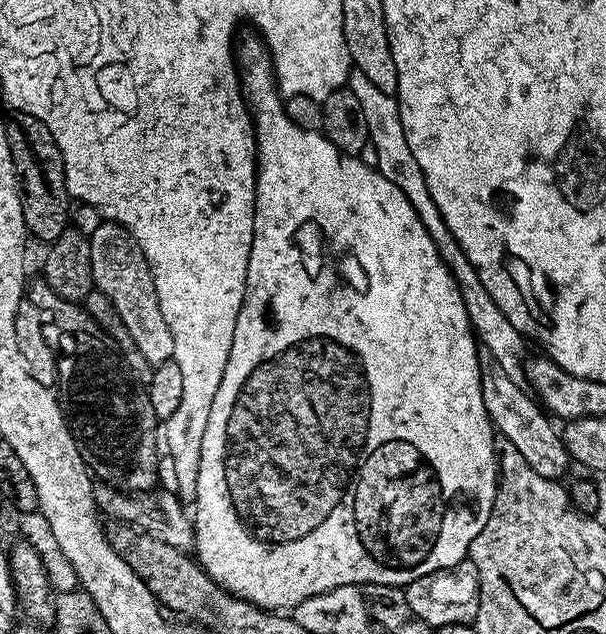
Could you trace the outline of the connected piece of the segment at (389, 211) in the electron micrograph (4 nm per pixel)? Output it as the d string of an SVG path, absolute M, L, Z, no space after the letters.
M238 37L235 42L235 61L241 79L241 97L245 99L253 119L255 141L257 144L257 191L255 192L255 216L253 217L253 243L251 244L251 256L247 268L247 280L245 285L245 299L239 308L239 316L235 324L235 336L231 340L231 352L227 356L227 368L223 368L223 380L219 380L219 392L215 392L215 401L211 403L211 416L207 416L207 432L203 432L203 452L199 456L199 484L197 485L197 501L191 510L193 523L193 542L197 546L196 561L202 570L224 590L230 594L251 602L254 606L260 606L270 612L285 612L294 606L298 606L303 600L311 596L319 596L328 590L334 590L340 586L374 586L375 584L387 584L388 586L407 587L419 576L427 576L436 570L446 570L455 564L466 561L469 557L471 540L479 536L483 524L493 511L493 501L497 495L497 451L493 449L495 427L489 420L489 413L483 404L483 388L481 387L481 369L479 368L479 343L474 335L473 326L469 323L467 308L463 304L463 296L459 294L459 288L451 276L451 272L443 264L439 256L439 248L435 248L435 240L427 236L427 228L423 228L423 220L411 208L411 200L378 172L376 165L369 166L360 157L352 154L344 154L324 133L315 130L299 128L287 116L282 95L277 88L277 75L273 73L273 58L269 55L269 47L260 37Z

